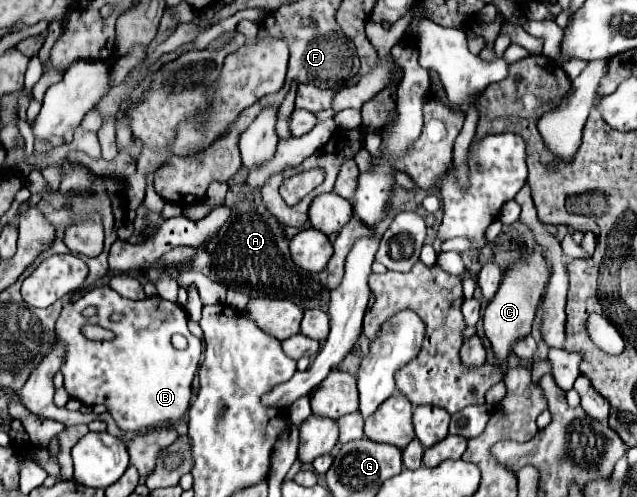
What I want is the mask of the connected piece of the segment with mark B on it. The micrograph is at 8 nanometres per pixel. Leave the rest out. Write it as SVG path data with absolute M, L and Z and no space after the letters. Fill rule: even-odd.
M95 287L87 291L79 301L69 303L63 307L59 319L57 319L57 337L67 343L67 357L61 367L61 373L65 375L65 389L71 397L79 399L83 405L107 405L111 417L119 425L119 429L129 433L145 433L163 425L177 423L183 413L189 409L191 401L191 381L197 373L203 343L193 337L187 329L187 313L179 303L165 301L163 297L145 297L141 301L125 299L117 295L111 287ZM89 305L97 307L97 313L93 317L85 317L81 311ZM113 313L121 313L121 321L111 321ZM85 323L95 323L105 329L111 329L115 333L115 339L111 341L89 341L81 335L81 327ZM181 333L187 337L189 347L185 351L177 351L171 345L171 335Z

